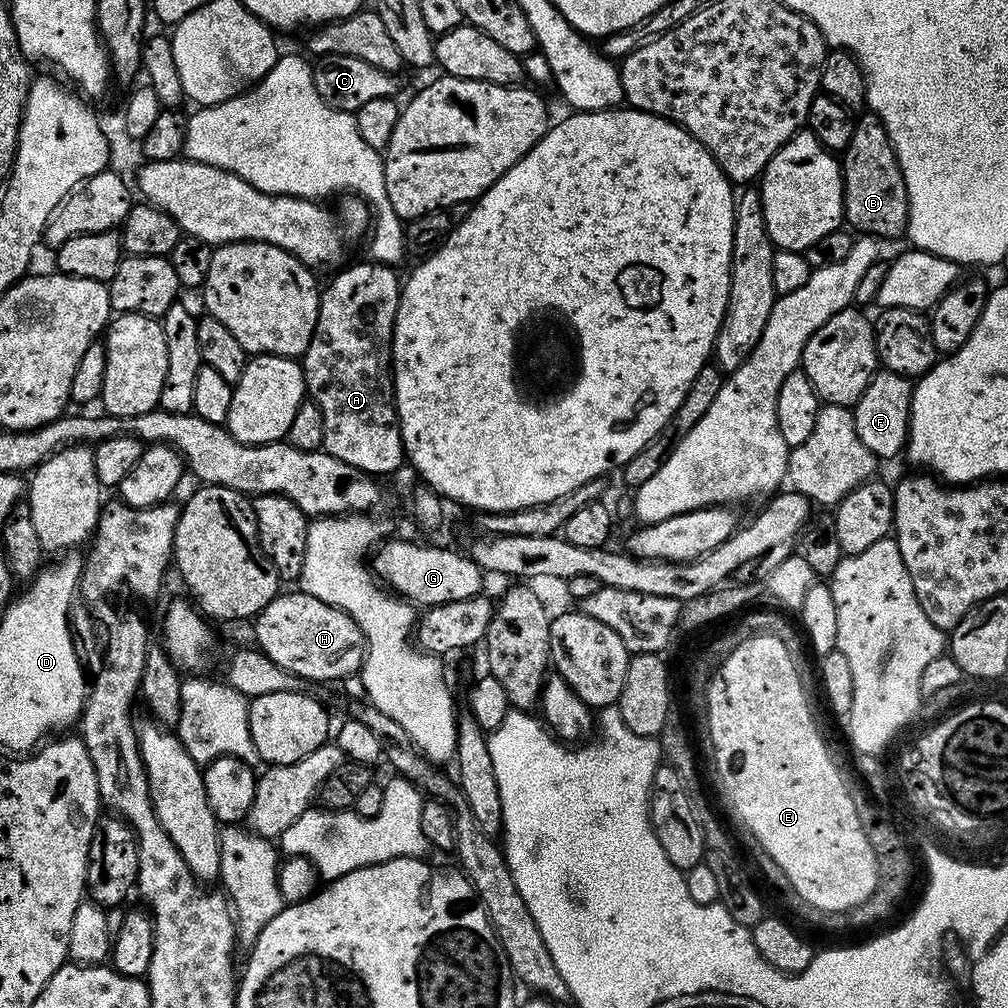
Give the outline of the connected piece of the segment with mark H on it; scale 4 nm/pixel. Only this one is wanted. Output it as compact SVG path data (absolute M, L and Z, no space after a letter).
M303 590L281 591L255 617L255 647L282 670L309 682L336 680L356 676L364 662L364 635L350 614L322 602Z

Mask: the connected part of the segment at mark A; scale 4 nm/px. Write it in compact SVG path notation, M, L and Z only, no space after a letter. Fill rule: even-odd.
M367 262L368 264L352 264L345 272L340 272L329 282L320 294L320 309L318 322L314 326L314 334L310 338L310 346L304 351L302 367L304 370L304 386L307 395L322 410L322 426L324 427L323 451L334 458L346 462L357 468L359 472L366 472L373 477L380 478L383 472L392 472L401 463L405 463L404 443L400 437L400 421L396 419L396 401L394 399L394 381L392 378L392 335L394 334L394 318L398 314L398 302L402 287L401 277L396 277L397 269L391 264Z

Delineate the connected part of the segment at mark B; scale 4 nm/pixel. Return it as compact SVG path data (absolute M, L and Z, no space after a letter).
M865 114L857 119L854 138L842 153L842 171L845 221L860 234L903 237L908 230L908 191L892 140L878 117Z

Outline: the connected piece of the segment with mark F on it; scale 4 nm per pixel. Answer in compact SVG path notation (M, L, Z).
M887 370L877 371L851 409L854 430L858 430L862 446L866 446L866 450L870 450L881 461L892 460L899 452L901 455L905 451L908 443L908 423L912 417L913 387L913 381L909 377Z

